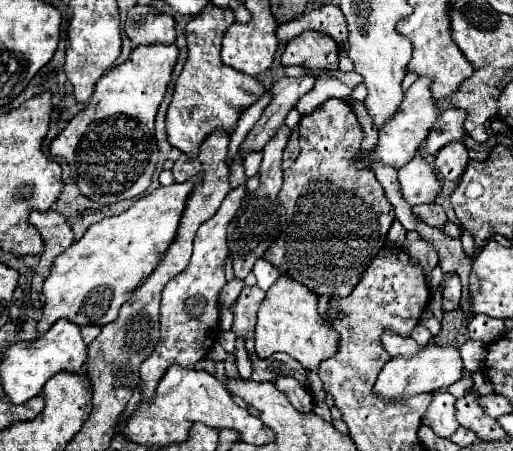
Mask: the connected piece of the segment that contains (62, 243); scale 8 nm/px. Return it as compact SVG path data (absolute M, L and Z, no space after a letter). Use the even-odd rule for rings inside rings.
M55 210L47 212L31 212L29 214L29 224L35 226L43 238L43 254L39 268L51 268L53 260L73 244L73 232L67 220L57 214Z

